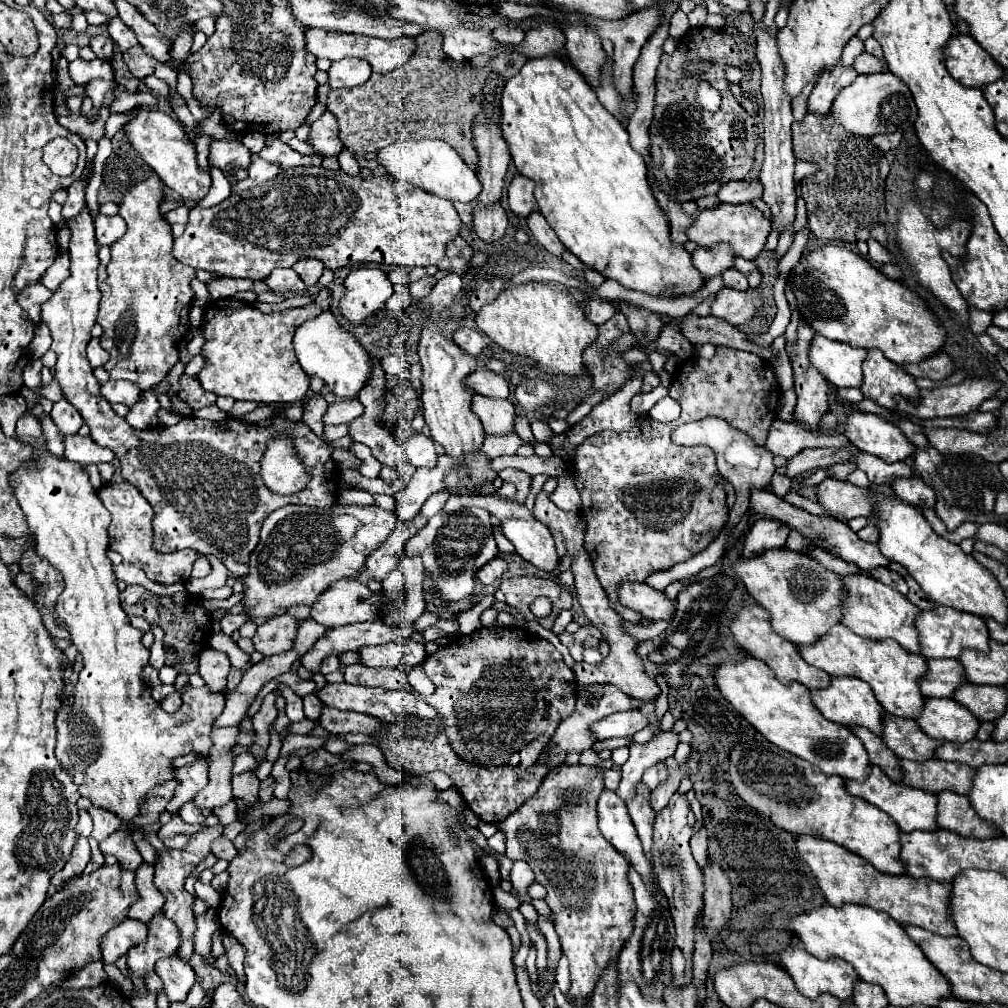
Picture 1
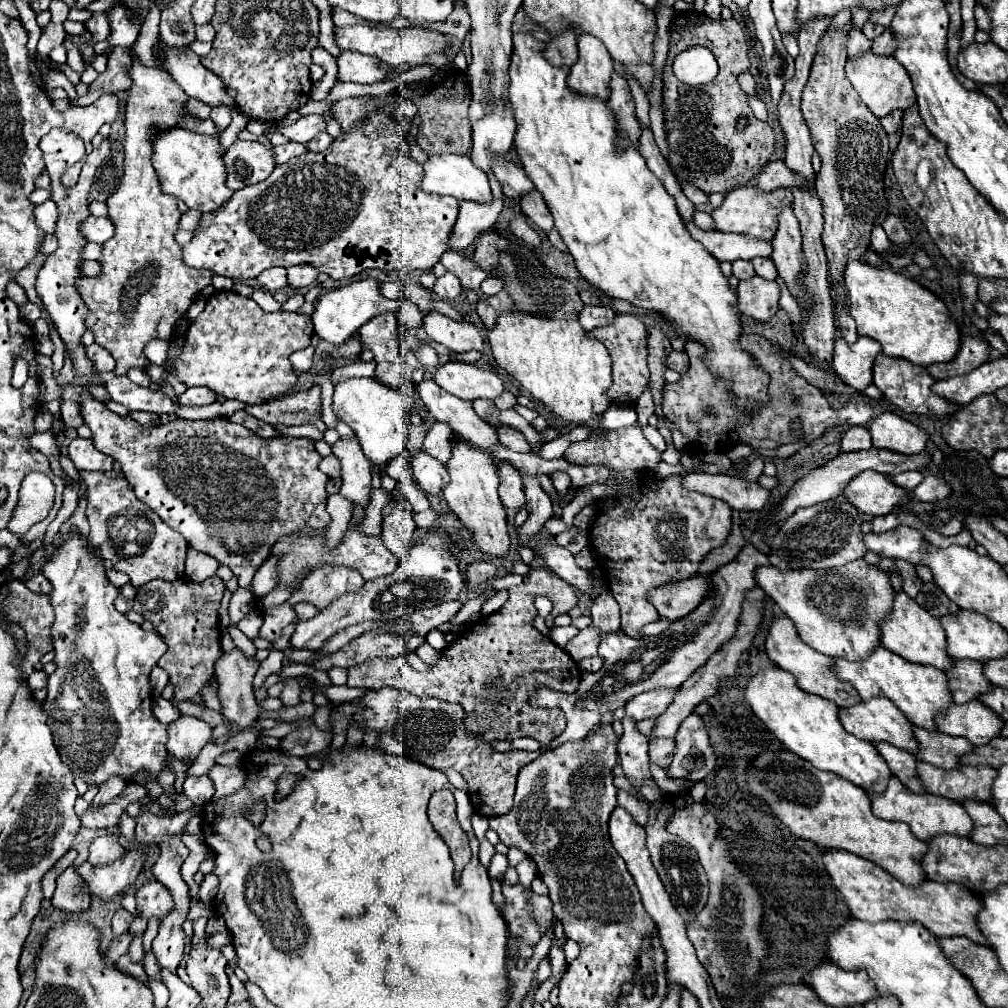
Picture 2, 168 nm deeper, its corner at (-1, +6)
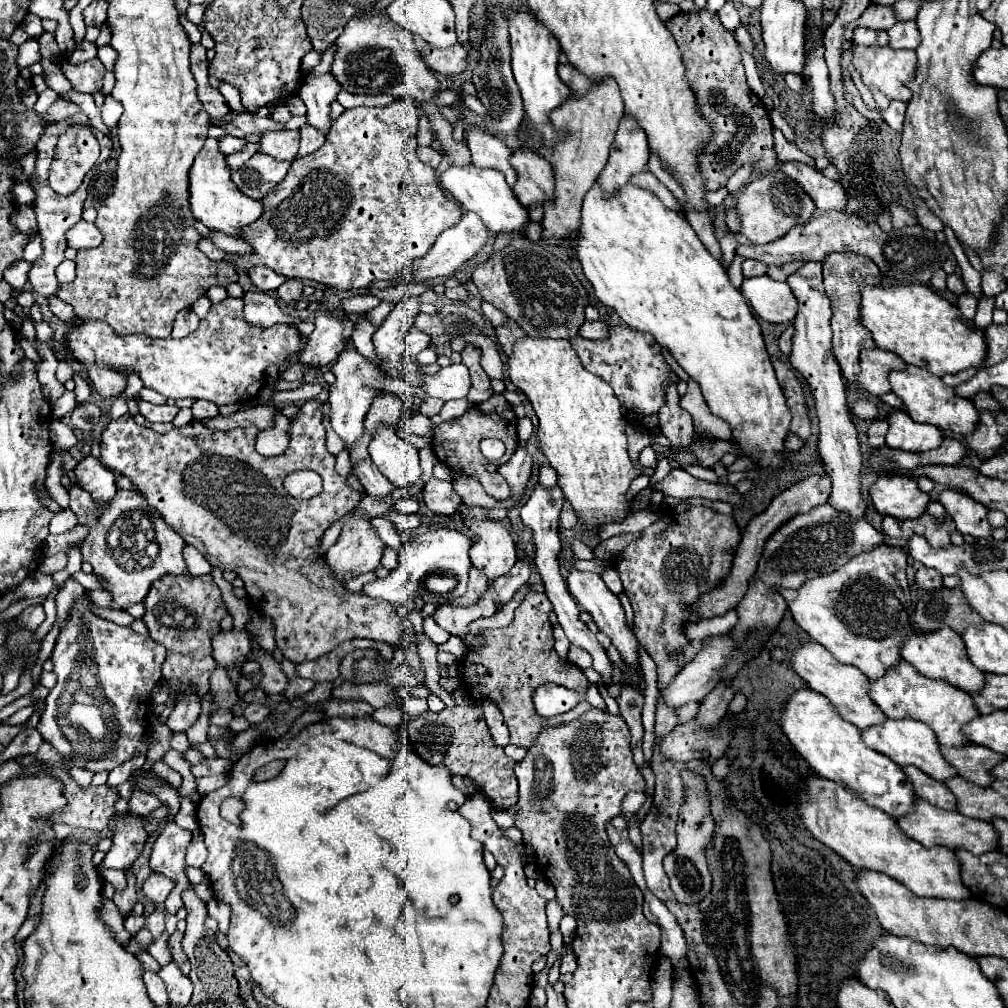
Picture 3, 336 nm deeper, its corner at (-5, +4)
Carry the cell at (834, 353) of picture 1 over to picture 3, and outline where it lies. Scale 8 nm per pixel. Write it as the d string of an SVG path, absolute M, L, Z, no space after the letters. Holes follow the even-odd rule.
M864 349L860 351L860 367L862 373L858 377L860 385L872 395L884 395L890 391L888 373L906 369L906 363L900 361L890 351L884 349Z

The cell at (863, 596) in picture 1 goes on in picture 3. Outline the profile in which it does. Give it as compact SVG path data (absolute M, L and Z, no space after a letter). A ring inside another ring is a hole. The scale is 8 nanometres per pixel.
M948 627L936 633L910 633L910 639L904 643L900 655L908 663L912 663L918 669L918 673L930 679L942 679L946 683L952 683L954 687L960 687L966 693L976 693L976 689L984 685L984 673L976 669L972 661L968 661L968 653L964 653L962 637Z

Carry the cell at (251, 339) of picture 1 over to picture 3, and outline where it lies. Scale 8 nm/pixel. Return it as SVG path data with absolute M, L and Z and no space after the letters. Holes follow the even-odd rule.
M226 297L220 303L214 303L208 311L208 315L200 321L198 329L186 335L184 339L152 339L148 335L116 335L112 327L104 321L84 321L76 317L74 325L66 333L66 351L72 359L84 363L86 369L90 369L94 363L118 369L122 373L138 373L142 379L142 385L148 389L154 389L162 393L166 399L180 399L180 397L192 397L192 399L208 399L216 405L226 403L238 403L242 399L256 399L258 391L266 385L266 369L270 365L284 363L290 355L296 355L304 341L298 337L298 331L290 325L274 325L270 329L252 327L242 319L242 299Z

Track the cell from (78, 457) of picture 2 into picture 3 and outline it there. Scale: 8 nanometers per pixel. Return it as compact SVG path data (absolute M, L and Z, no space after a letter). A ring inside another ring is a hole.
M88 455L78 463L74 475L76 475L76 483L92 495L96 505L106 505L116 495L116 483L112 471L92 455Z

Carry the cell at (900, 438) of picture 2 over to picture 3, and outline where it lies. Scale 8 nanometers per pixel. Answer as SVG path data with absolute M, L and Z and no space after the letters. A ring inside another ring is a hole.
M896 409L888 417L888 423L890 423L890 429L886 435L886 445L892 449L930 451L930 449L936 449L944 439L938 427L916 423L910 419L906 411L900 411L900 409Z

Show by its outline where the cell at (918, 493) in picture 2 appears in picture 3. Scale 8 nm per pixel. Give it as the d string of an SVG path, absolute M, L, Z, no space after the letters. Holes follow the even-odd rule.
M946 489L940 493L938 501L946 507L946 511L952 515L956 529L962 535L972 535L972 537L992 537L990 531L990 523L986 519L988 509L980 503L976 503L972 497L968 497L966 493L954 491L954 489Z

